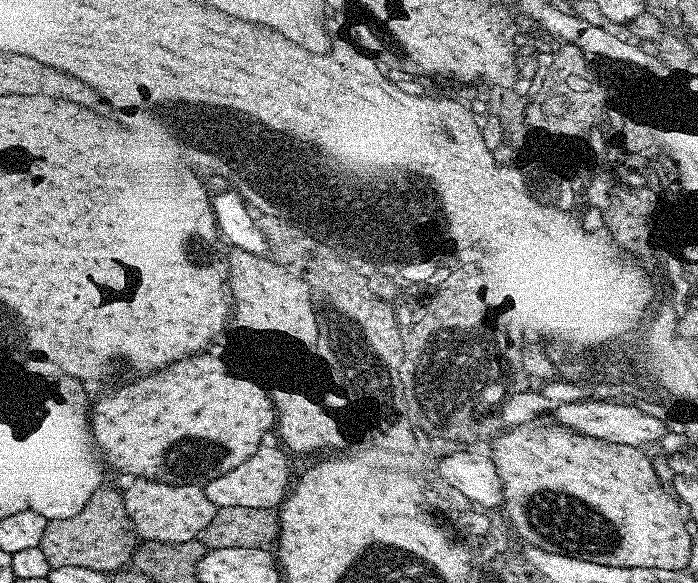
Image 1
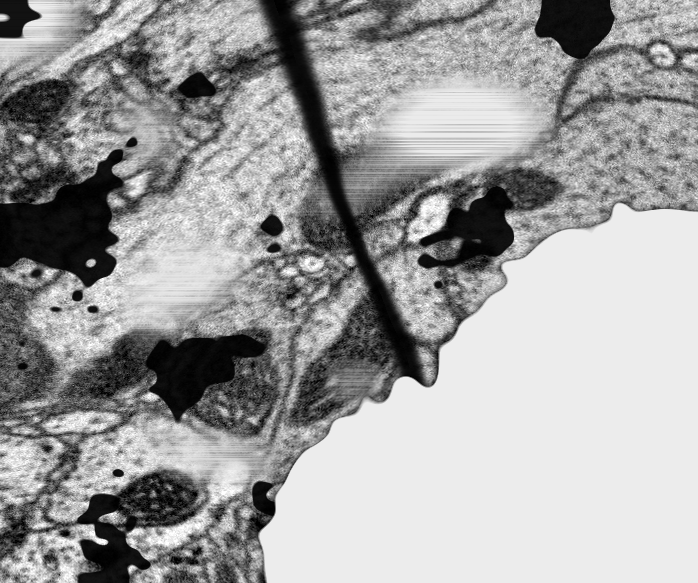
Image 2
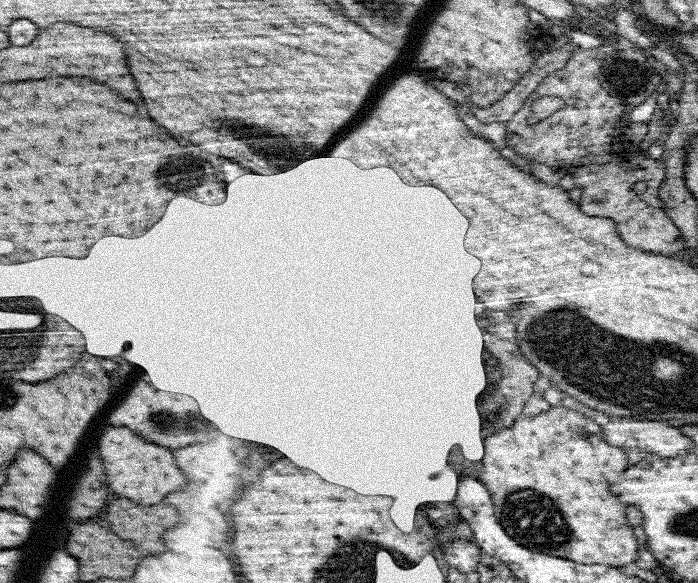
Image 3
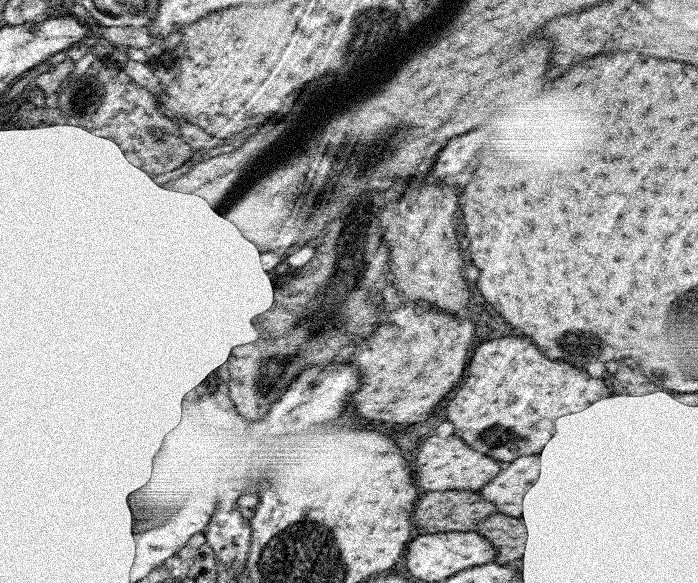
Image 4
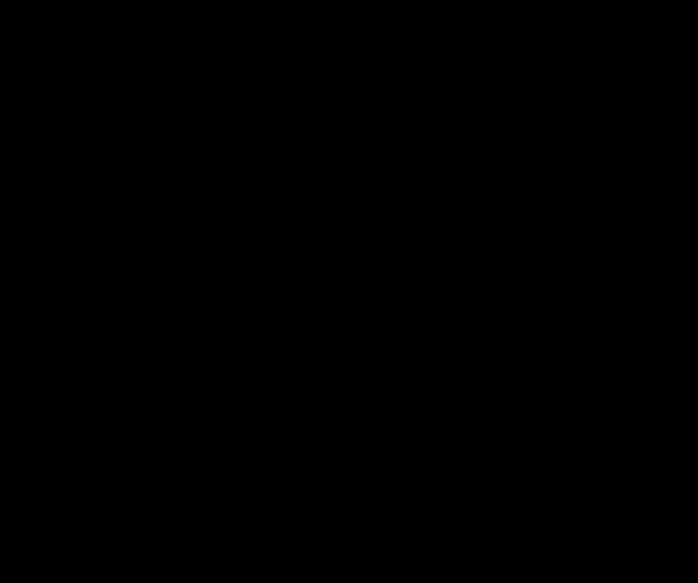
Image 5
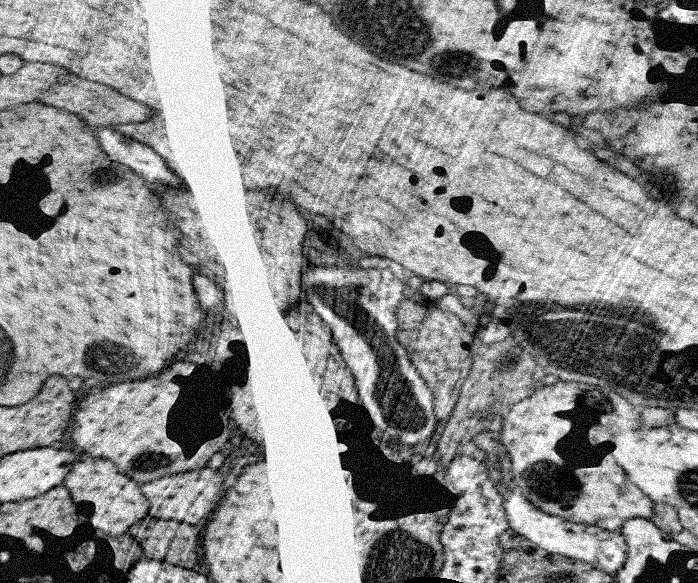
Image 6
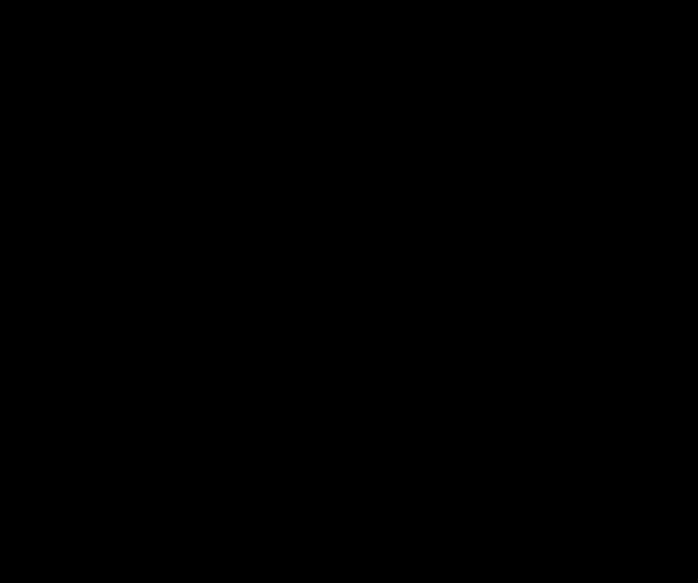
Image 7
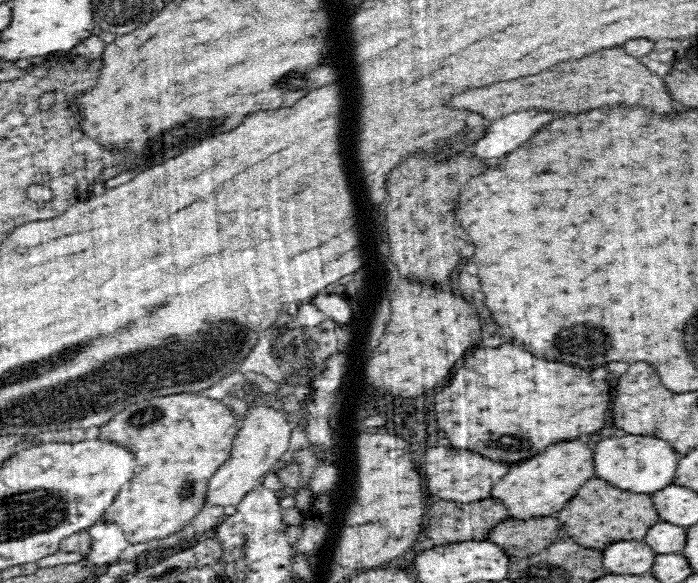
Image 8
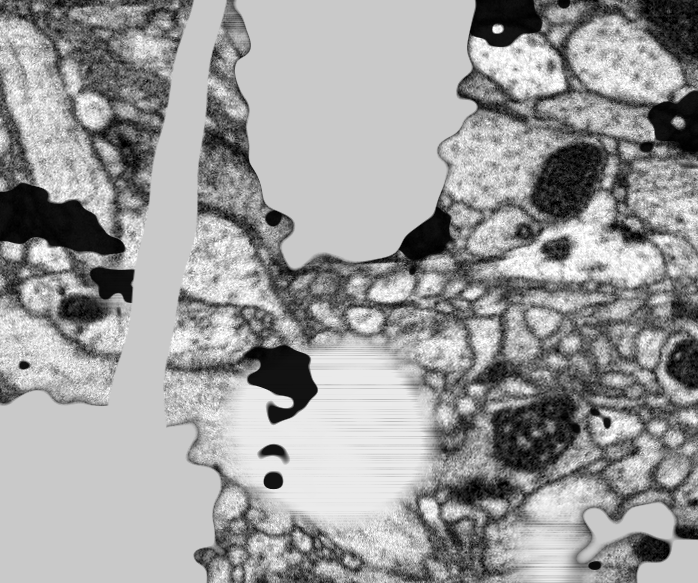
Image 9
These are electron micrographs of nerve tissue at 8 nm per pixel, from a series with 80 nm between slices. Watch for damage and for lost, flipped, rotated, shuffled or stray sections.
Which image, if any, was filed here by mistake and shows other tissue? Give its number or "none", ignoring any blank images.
9

